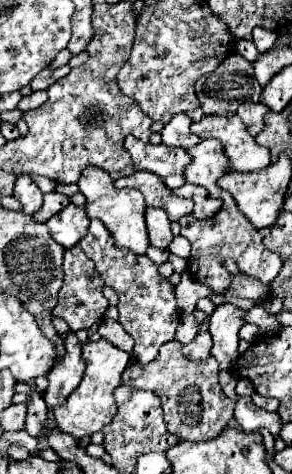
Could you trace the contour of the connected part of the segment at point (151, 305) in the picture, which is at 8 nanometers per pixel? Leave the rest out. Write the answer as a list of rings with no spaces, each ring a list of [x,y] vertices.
[[[91,220],[87,236],[79,244],[83,252],[95,262],[95,270],[99,272],[105,286],[111,286],[119,296],[119,322],[123,324],[125,332],[135,340],[133,358],[141,364],[151,362],[157,356],[161,344],[175,338],[175,330],[179,324],[179,310],[175,302],[175,288],[163,278],[157,266],[147,256],[135,256],[129,250],[121,250],[113,246],[107,228],[99,220]]]

